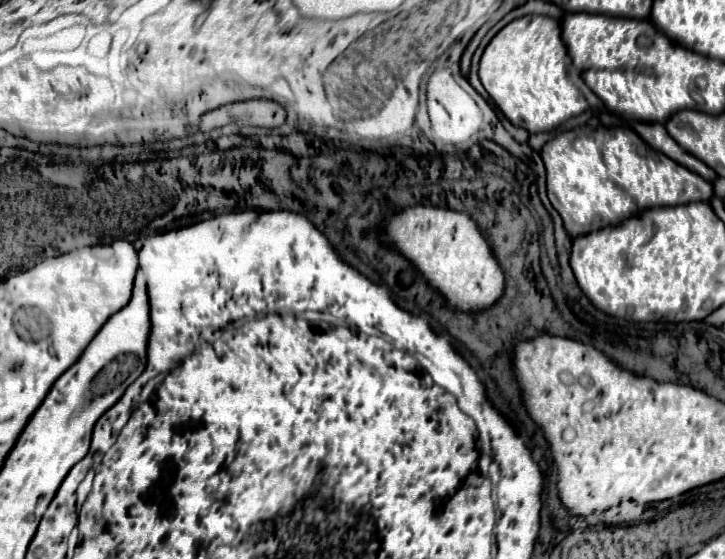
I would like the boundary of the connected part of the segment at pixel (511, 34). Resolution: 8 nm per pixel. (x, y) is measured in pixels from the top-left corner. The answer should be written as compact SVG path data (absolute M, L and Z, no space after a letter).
M522 16L508 26L504 26L492 42L486 46L482 58L480 58L480 70L478 70L480 82L494 100L494 104L504 112L504 116L520 128L526 128L530 134L546 132L556 126L560 126L564 120L582 114L588 108L600 108L600 100L586 88L582 76L578 70L574 70L570 56L566 52L566 46L562 42L562 28L560 22L548 16Z

